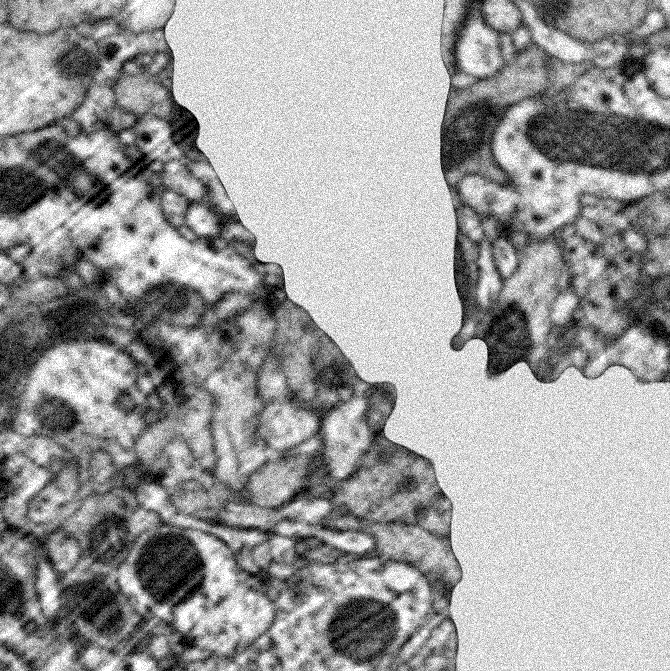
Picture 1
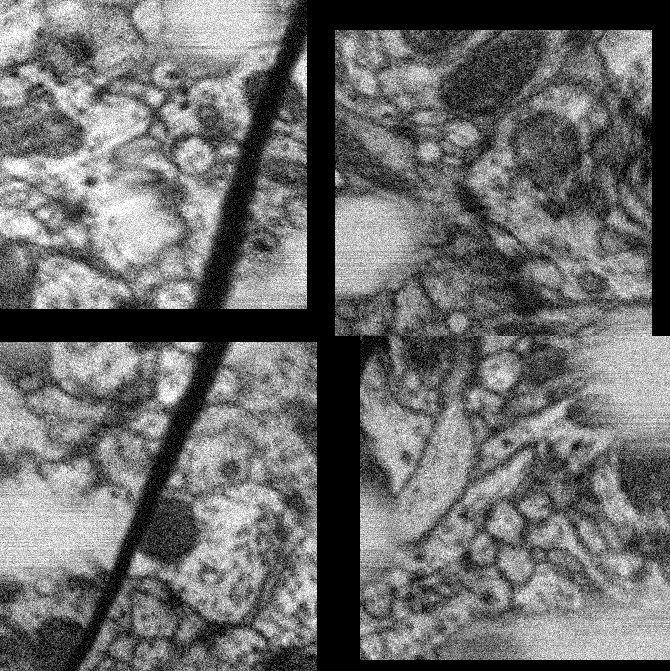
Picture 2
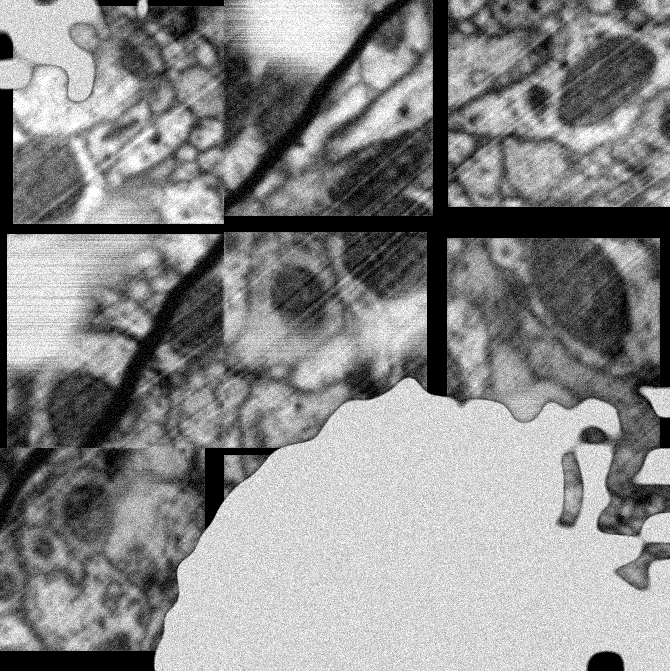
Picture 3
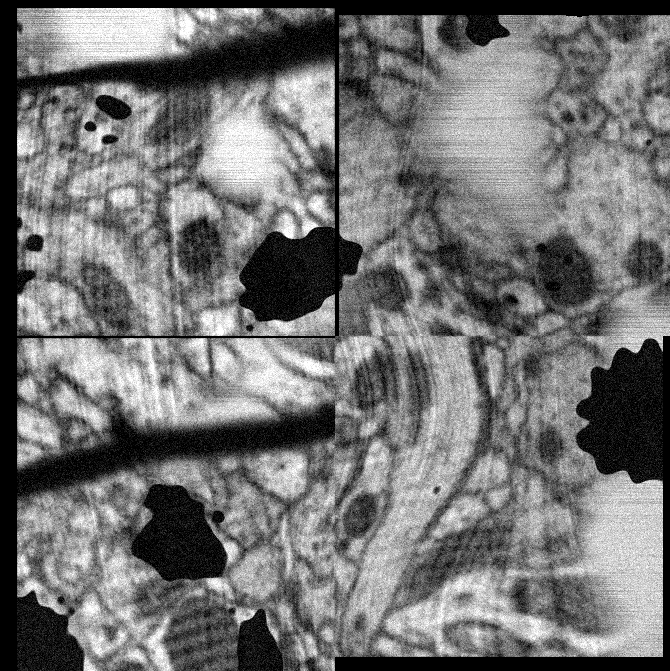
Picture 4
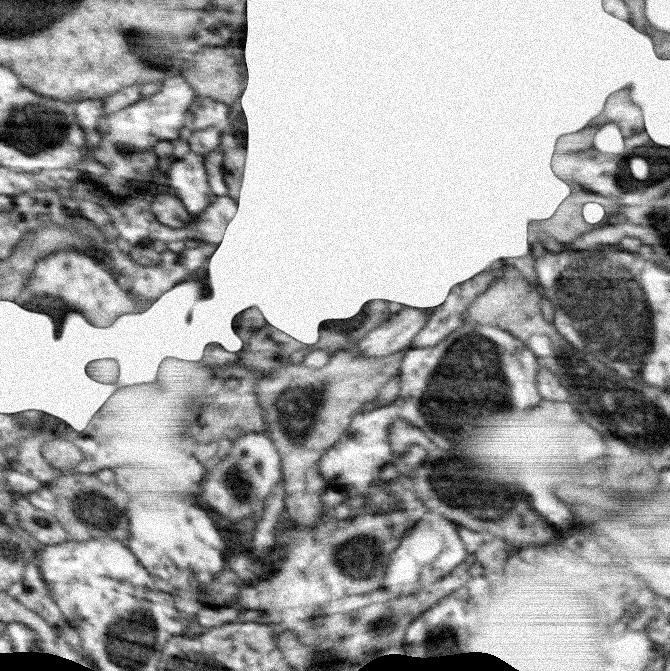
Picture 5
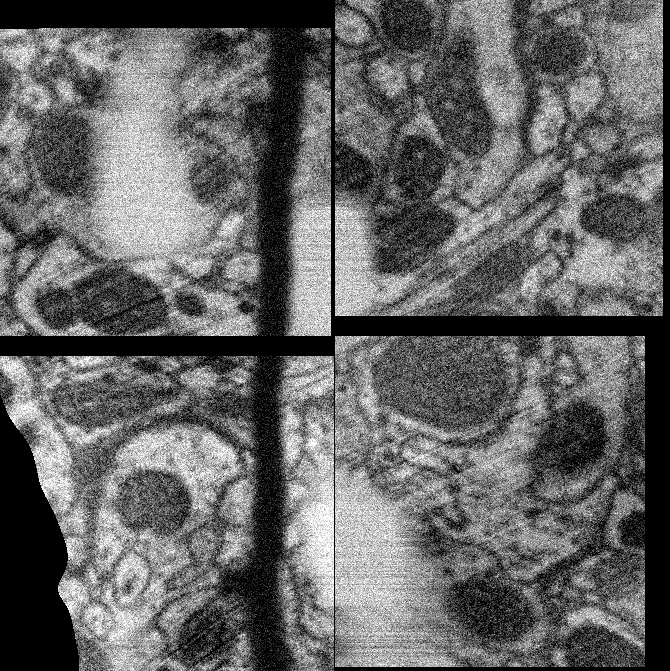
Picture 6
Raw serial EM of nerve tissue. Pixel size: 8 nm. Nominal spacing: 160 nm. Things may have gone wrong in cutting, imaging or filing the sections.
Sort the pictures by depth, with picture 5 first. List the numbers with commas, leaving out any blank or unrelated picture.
5, 3, 6, 1, 4, 2

